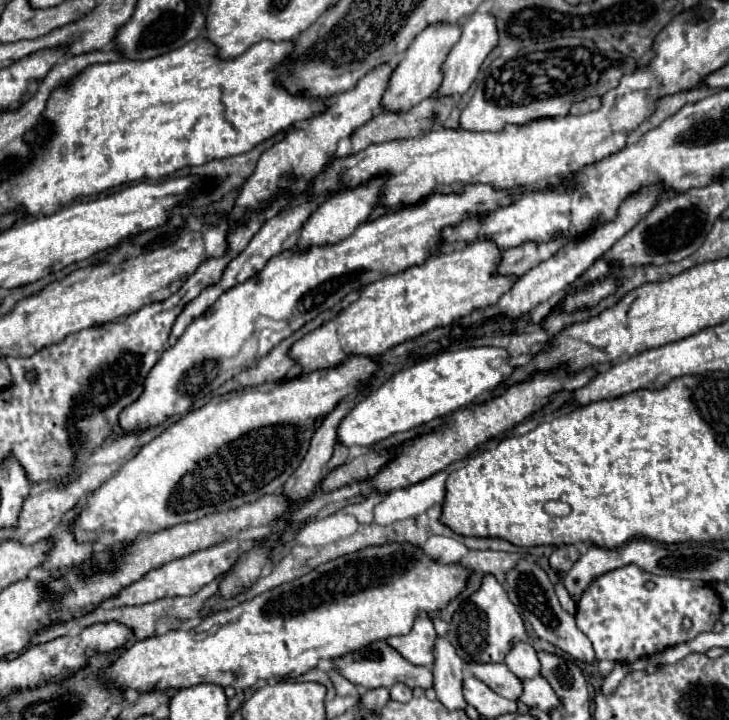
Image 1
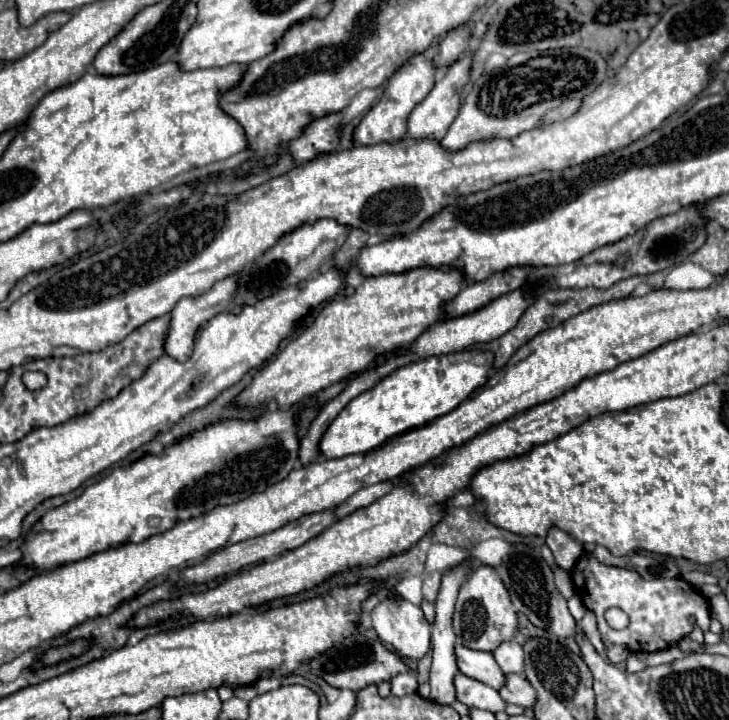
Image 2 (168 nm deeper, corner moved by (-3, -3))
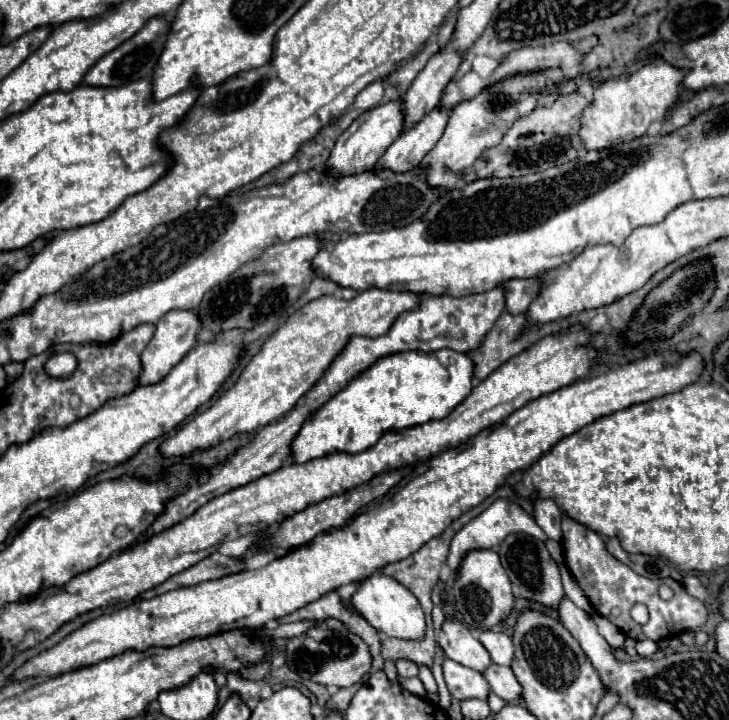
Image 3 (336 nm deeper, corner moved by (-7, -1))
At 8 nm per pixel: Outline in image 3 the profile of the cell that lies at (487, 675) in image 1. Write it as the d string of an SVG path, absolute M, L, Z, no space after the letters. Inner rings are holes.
M456 620L444 622L438 642L444 648L446 656L462 666L484 672L492 664L490 654L484 650L484 646L470 634L470 630L462 622L456 622Z

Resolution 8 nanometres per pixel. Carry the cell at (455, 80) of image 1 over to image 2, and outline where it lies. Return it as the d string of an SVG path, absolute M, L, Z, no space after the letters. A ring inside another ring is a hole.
M464 54L462 58L458 58L444 74L442 80L436 80L432 92L428 92L428 96L412 110L408 124L406 124L406 132L410 138L414 140L442 140L444 134L448 132L452 120L458 116L458 108L460 108L460 90L462 86L468 82L470 78L470 62L472 62L472 54Z

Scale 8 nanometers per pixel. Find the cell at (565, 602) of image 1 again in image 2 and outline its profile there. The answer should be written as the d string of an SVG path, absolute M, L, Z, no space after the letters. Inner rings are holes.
M556 566L554 568L554 580L556 580L556 588L568 600L574 594L574 588L572 588L572 582L570 582L570 572L564 570L564 568L560 568L560 566Z

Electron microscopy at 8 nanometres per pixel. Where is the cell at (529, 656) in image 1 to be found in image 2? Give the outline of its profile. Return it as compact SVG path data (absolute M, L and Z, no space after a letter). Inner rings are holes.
M516 640L502 642L496 650L492 650L492 656L504 674L510 674L510 672L522 674L524 672L524 652Z

